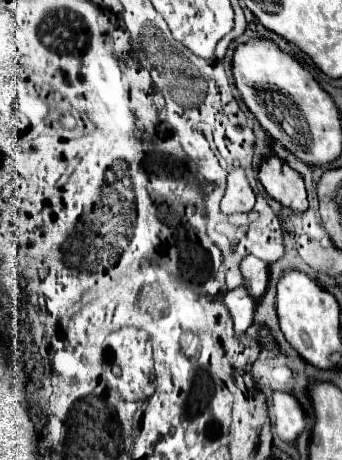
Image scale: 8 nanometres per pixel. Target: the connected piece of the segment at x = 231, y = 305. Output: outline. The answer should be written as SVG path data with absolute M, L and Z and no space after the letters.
M241 286L241 288L235 288L235 290L227 292L225 304L227 304L227 310L231 312L231 318L233 318L233 324L235 324L235 332L243 334L253 322L257 300L249 294L249 290L245 286Z

